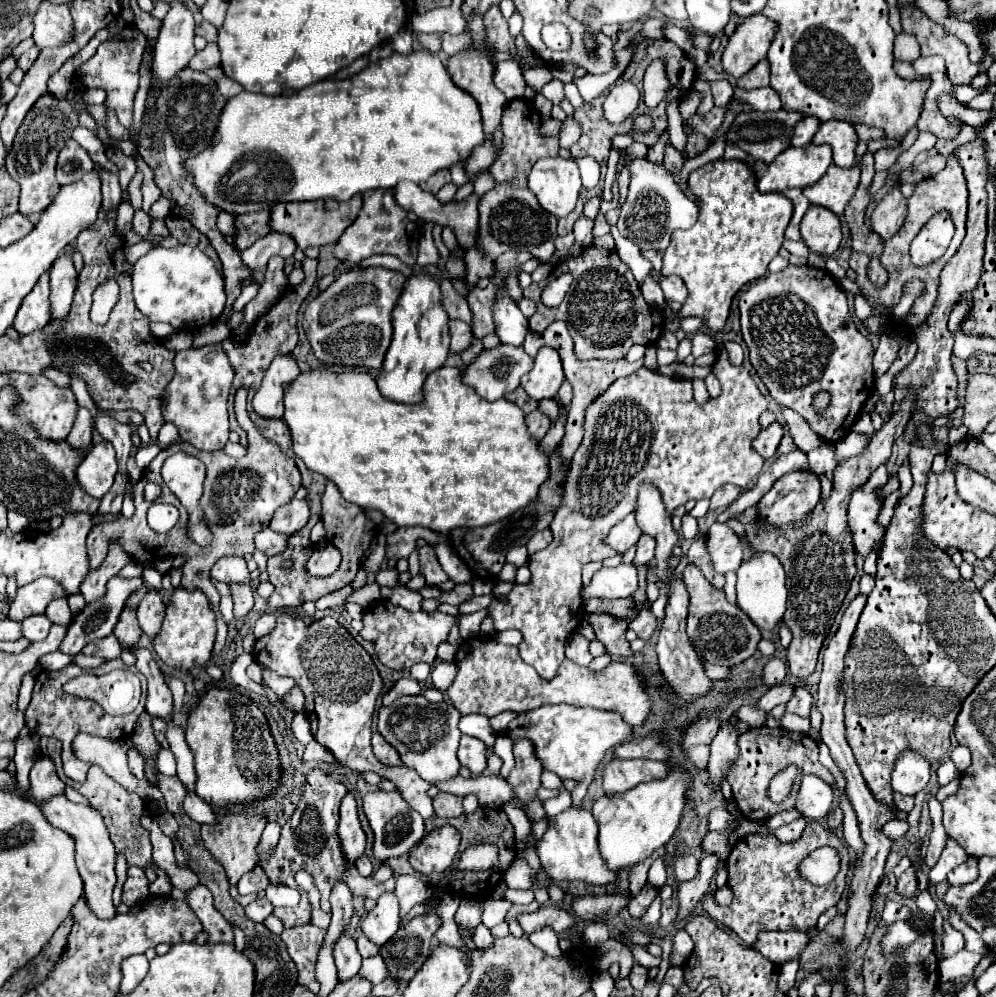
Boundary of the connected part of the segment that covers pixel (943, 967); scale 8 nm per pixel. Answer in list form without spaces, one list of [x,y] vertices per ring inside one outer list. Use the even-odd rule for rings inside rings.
[[[960,950],[958,954],[940,960],[940,980],[952,980],[958,978],[962,974],[972,974],[972,970],[976,968],[976,964],[980,962],[980,954],[968,952],[968,950]]]

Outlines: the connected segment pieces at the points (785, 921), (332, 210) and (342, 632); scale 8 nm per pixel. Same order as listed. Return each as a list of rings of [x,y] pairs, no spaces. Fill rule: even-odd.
[[[820,822],[806,824],[804,834],[796,842],[780,842],[774,834],[748,834],[736,842],[732,848],[728,862],[728,886],[734,892],[734,900],[730,906],[722,908],[714,904],[712,894],[704,896],[704,910],[710,918],[714,918],[718,924],[730,928],[742,942],[748,946],[756,942],[756,934],[762,930],[796,930],[796,932],[808,932],[816,926],[818,916],[830,908],[836,906],[842,898],[842,892],[846,888],[846,874],[850,870],[850,854],[846,844],[828,828],[824,828]],[[820,846],[834,846],[842,852],[842,870],[828,886],[812,886],[810,882],[804,882],[796,874],[796,866],[816,848]]]
[[[356,194],[348,202],[336,202],[336,200],[314,200],[314,202],[284,202],[276,204],[270,214],[270,228],[276,232],[290,234],[298,248],[310,248],[310,246],[326,246],[336,244],[340,234],[356,220],[358,212],[362,208],[362,196]]]
[[[282,612],[276,620],[276,628],[256,640],[254,656],[258,664],[268,666],[280,676],[290,676],[306,694],[306,714],[312,724],[314,738],[328,748],[346,768],[364,772],[372,770],[396,784],[404,800],[424,816],[424,794],[428,784],[406,766],[382,764],[370,746],[372,714],[376,700],[382,692],[382,678],[370,658],[370,654],[352,638],[352,634],[338,624],[332,616],[324,616],[312,624],[306,624],[294,614]]]

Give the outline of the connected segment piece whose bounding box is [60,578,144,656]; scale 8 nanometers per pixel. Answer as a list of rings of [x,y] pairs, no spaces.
[[[142,578],[108,580],[106,596],[92,604],[86,604],[86,608],[80,612],[80,616],[74,618],[74,622],[70,624],[70,628],[66,632],[66,638],[60,644],[60,652],[74,656],[92,640],[112,634],[112,630],[118,622],[118,616],[124,608],[124,602],[142,584],[144,584]]]

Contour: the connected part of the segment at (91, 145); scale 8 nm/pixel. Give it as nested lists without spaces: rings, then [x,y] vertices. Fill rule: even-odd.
[[[77,126],[72,132],[72,138],[87,150],[94,163],[100,164],[112,173],[119,172],[118,167],[105,155],[104,146],[101,141],[92,132]]]

